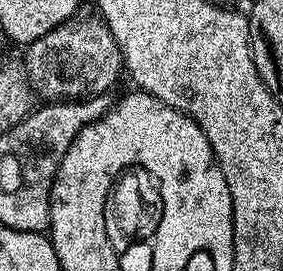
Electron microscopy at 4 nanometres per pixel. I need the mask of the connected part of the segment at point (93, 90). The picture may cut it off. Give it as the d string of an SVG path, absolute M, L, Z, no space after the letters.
M93 17L57 26L48 36L40 36L40 40L25 47L24 73L37 97L39 94L47 103L76 102L113 91L118 77L123 77L122 53L112 32L99 17Z

